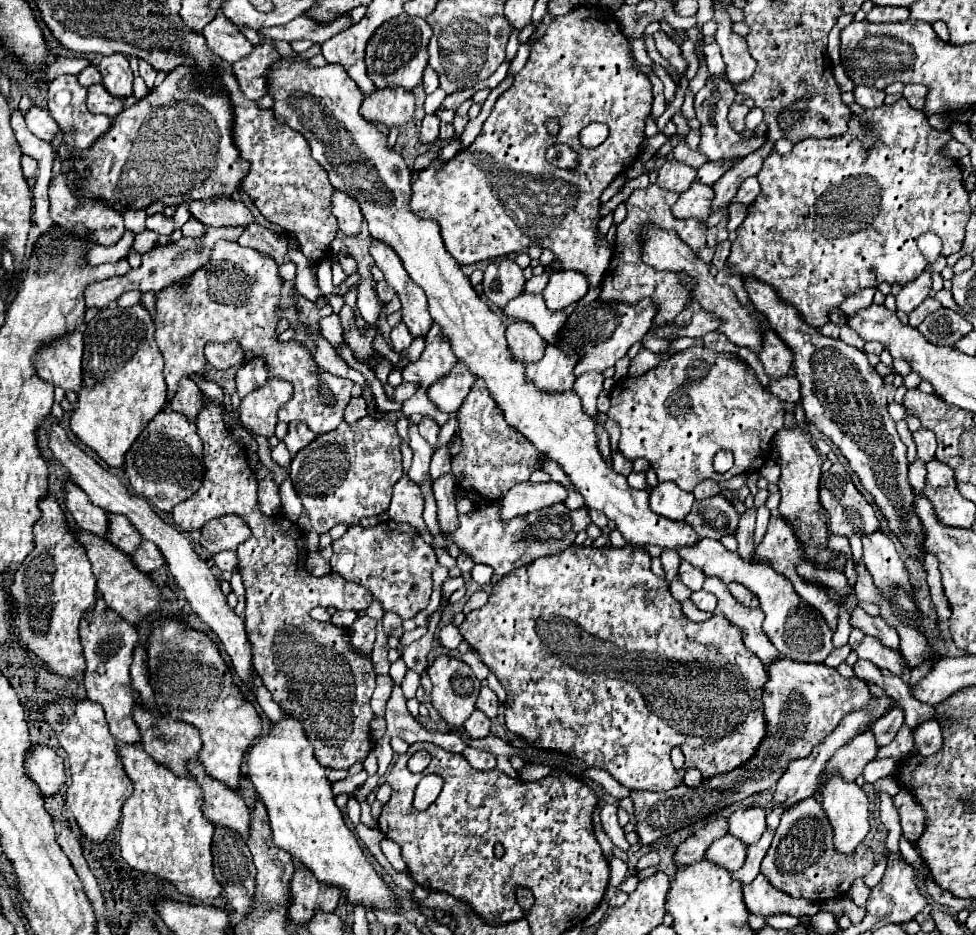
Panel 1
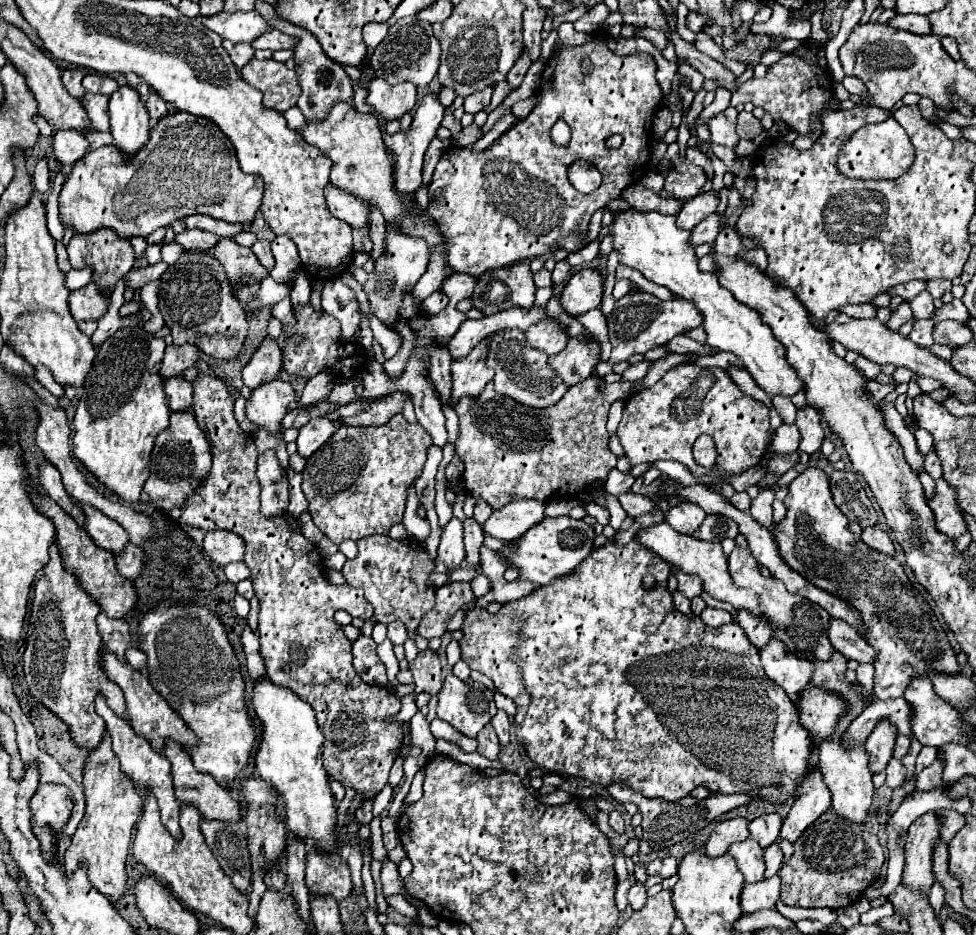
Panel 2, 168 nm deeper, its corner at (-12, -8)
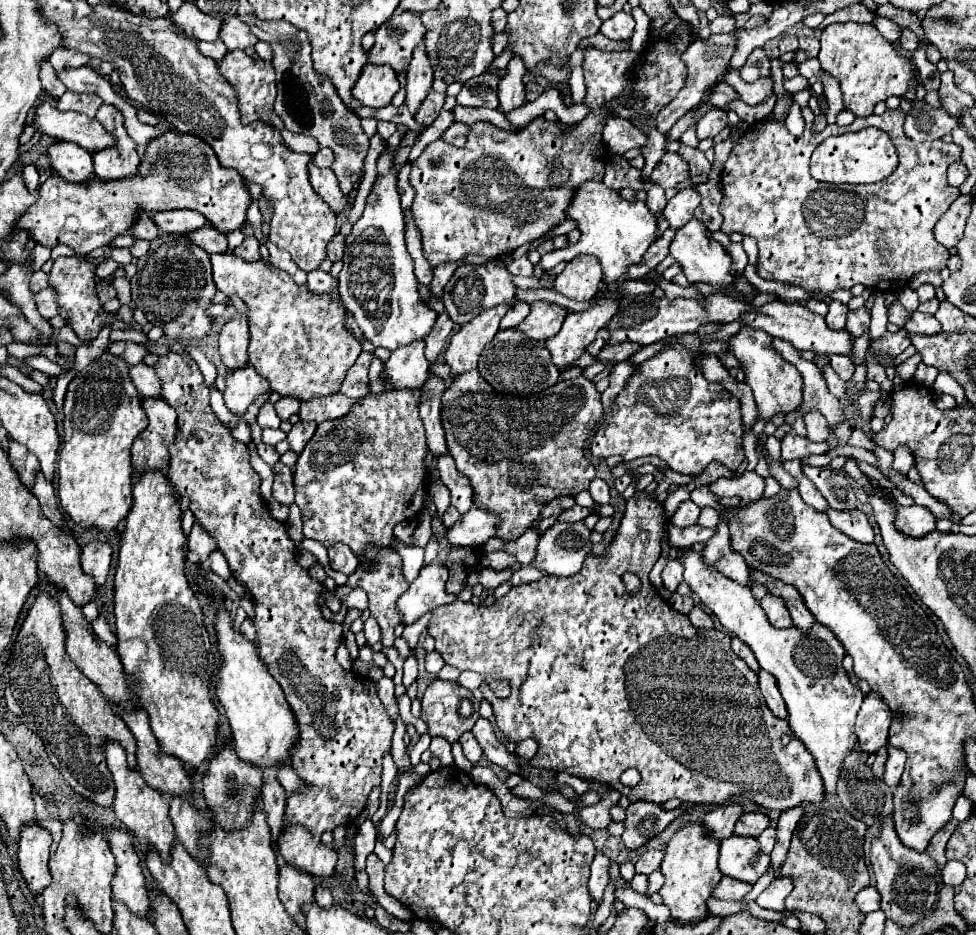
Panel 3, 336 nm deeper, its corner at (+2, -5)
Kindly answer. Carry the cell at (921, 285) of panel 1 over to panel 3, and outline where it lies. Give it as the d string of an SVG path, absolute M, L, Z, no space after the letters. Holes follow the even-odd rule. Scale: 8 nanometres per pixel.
M904 287L904 289L898 293L898 301L904 305L906 311L916 311L916 307L918 307L918 303L920 303L916 291L912 291L910 287Z

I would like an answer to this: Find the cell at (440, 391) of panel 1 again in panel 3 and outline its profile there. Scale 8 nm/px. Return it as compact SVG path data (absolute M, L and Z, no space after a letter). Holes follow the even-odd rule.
M496 305L484 313L480 313L470 323L462 325L450 339L450 345L444 353L446 363L452 367L452 375L460 375L464 371L476 369L478 357L488 341L498 333L500 319L508 313L512 305Z

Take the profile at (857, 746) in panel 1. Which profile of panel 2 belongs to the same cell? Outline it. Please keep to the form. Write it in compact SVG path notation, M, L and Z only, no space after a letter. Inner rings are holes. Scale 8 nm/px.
M882 720L866 740L866 752L870 756L870 772L878 774L886 768L892 758L892 748L896 740L896 730L888 720Z

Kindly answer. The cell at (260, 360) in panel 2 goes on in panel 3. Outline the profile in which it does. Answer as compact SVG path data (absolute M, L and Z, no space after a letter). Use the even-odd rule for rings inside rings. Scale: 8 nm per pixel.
M236 313L220 331L220 357L228 369L240 369L248 363L248 321L246 315Z

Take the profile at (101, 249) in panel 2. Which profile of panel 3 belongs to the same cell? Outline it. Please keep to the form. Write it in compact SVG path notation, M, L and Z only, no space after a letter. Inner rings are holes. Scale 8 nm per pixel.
M60 257L54 261L54 267L48 275L48 285L56 291L56 305L60 307L60 317L66 321L68 327L74 329L78 339L82 339L84 343L96 339L102 323L116 321L116 315L106 315L102 305L98 303L98 297L94 293L94 271L96 261L86 263L82 257Z

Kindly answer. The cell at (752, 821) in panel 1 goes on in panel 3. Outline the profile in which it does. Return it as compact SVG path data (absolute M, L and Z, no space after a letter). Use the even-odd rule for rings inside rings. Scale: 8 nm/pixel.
M750 811L750 813L744 813L744 815L738 819L734 833L736 833L736 835L758 837L768 825L770 825L770 819L768 819L764 813L760 813L760 811Z

